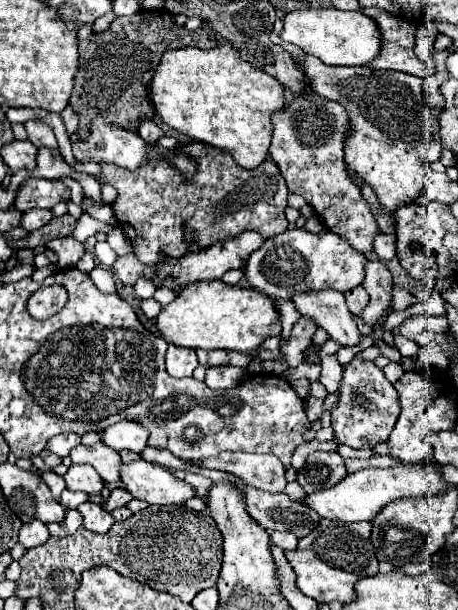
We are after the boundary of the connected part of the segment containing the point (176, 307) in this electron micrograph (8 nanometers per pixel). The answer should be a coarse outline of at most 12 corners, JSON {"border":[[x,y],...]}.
{"border":[[189,283],[153,319],[187,349],[249,353],[281,335],[273,301]]}

